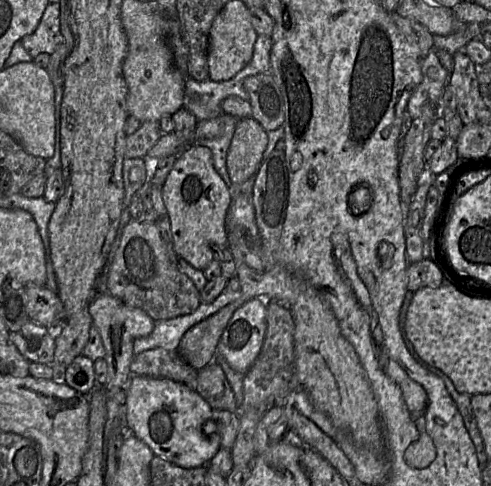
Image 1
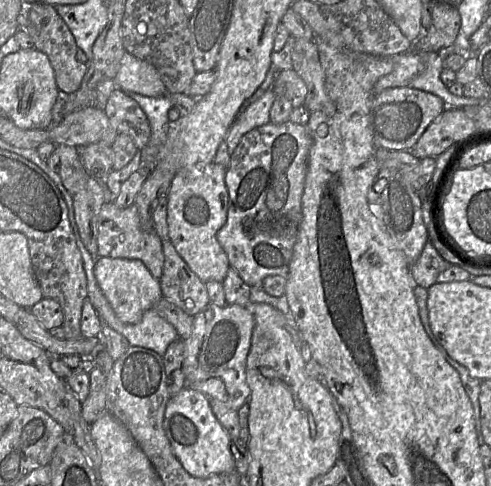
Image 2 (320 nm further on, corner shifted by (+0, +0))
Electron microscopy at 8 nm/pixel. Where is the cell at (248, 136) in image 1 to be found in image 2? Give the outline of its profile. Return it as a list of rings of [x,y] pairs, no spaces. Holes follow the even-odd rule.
[[[289,120],[282,124],[269,122],[252,129],[242,137],[231,154],[225,176],[229,194],[227,220],[217,233],[217,240],[228,256],[230,267],[250,287],[261,287],[268,276],[287,277],[289,273],[302,220],[302,196],[311,146],[312,136],[307,125]]]

